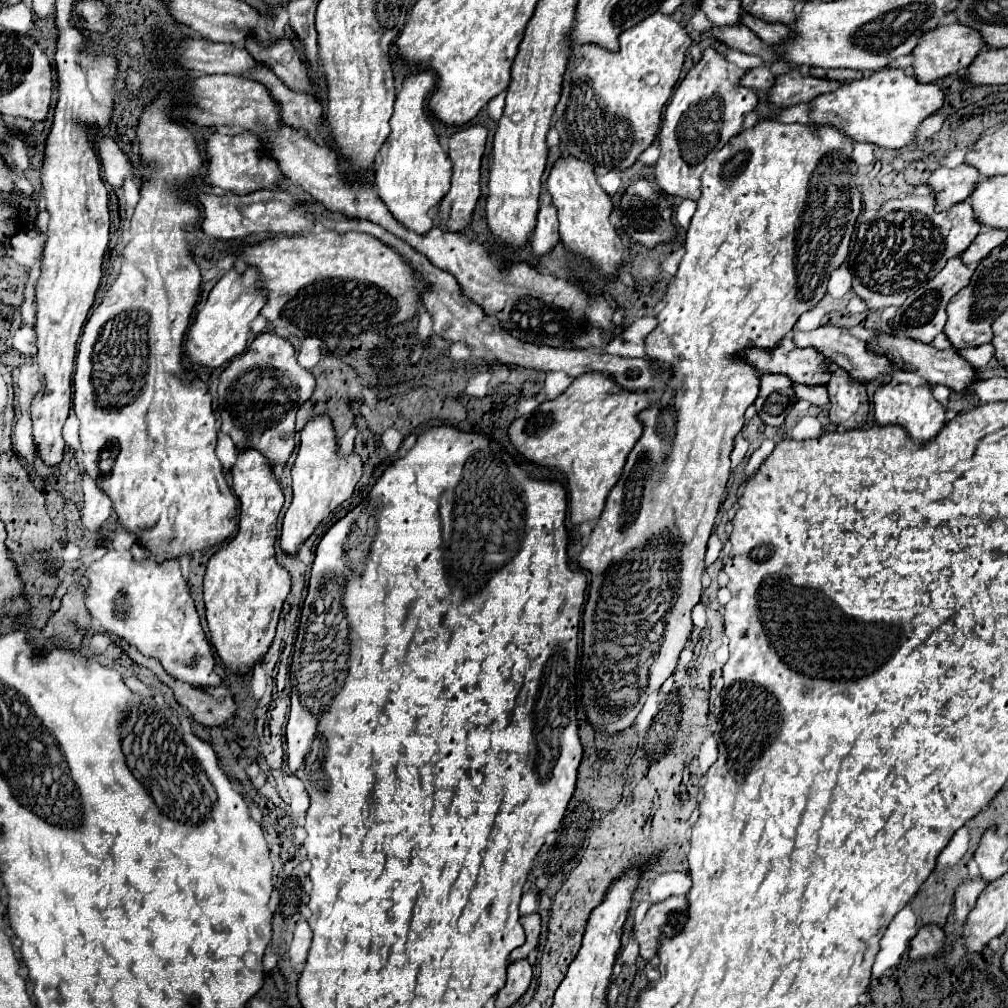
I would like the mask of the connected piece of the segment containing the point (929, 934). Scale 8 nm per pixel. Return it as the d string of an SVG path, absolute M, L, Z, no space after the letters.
M935 924L921 926L917 936L911 940L909 958L919 960L919 958L935 956L937 952L943 950L943 940L945 940L945 934L943 934L943 930L939 926L935 926Z

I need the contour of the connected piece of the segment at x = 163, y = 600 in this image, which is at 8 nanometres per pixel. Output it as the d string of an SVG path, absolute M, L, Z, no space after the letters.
M111 550L101 560L81 566L75 572L85 572L89 582L85 590L85 606L103 628L135 646L143 656L157 658L173 678L191 686L221 684L221 678L213 672L213 650L205 640L205 632L199 624L199 614L187 582L181 576L179 562L163 562L163 566L157 566L151 558L137 562L129 550Z

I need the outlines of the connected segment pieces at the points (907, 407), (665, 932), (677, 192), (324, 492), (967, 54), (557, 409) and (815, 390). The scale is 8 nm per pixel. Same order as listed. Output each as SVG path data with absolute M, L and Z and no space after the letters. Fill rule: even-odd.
M909 384L879 386L875 392L875 398L873 398L873 404L875 404L875 418L877 418L879 426L899 424L907 430L907 434L913 440L919 440L919 442L933 440L939 434L939 430L945 426L945 408L933 398L933 392L927 384L917 386L917 388L913 388Z
M671 896L651 906L645 918L633 926L633 938L639 942L639 956L651 960L657 956L659 940L675 936L687 922L687 900L685 896Z
M707 48L699 64L689 70L685 80L677 86L657 136L661 154L655 164L655 182L663 194L693 200L699 198L699 194L695 194L695 182L705 170L707 156L737 136L745 114L757 106L755 92L739 86L743 74L745 70L727 62L713 48Z
M315 416L301 432L301 446L293 464L293 502L283 518L281 550L287 556L297 554L299 546L313 534L313 530L333 514L345 500L353 496L353 490L361 478L361 460L357 454L339 456L335 442L335 430L327 416Z
M955 22L955 24L947 24L947 26L935 28L935 30L929 30L917 40L917 46L911 52L911 56L913 56L911 66L913 66L915 78L921 84L929 84L939 78L945 78L949 74L961 74L963 70L969 68L969 64L975 60L975 56L981 48L983 48L983 40L969 26Z
M583 374L555 400L547 400L531 414L517 418L507 436L515 450L535 466L559 470L567 480L571 524L597 520L611 488L621 478L623 464L641 438L637 414L649 406L647 394L623 390L605 374ZM571 468L571 480L569 480Z
M795 384L795 394L797 394L797 398L803 398L803 400L809 398L817 406L823 406L823 404L829 402L825 386L803 386L803 384Z

